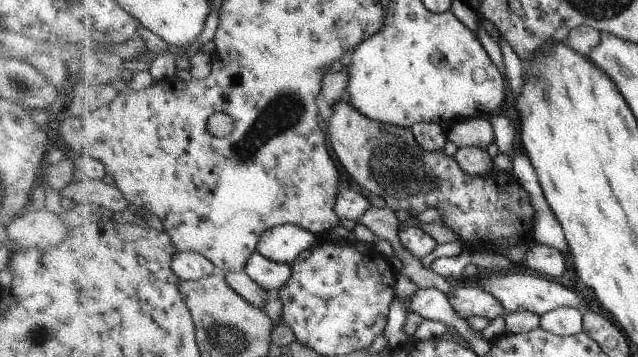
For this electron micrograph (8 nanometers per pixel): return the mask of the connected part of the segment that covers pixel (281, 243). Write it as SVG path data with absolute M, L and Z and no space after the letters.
M295 224L277 226L261 238L258 252L269 260L295 264L309 248L319 241L319 236Z

